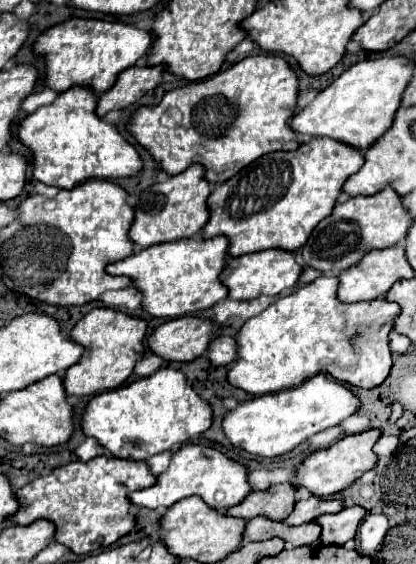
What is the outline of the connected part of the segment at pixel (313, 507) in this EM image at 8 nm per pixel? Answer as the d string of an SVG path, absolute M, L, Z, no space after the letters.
M311 495L305 501L297 501L295 507L293 507L293 511L283 521L285 521L285 525L303 525L305 521L313 521L319 515L337 513L343 507L345 507L343 501L325 501L325 499L319 499L319 497Z

